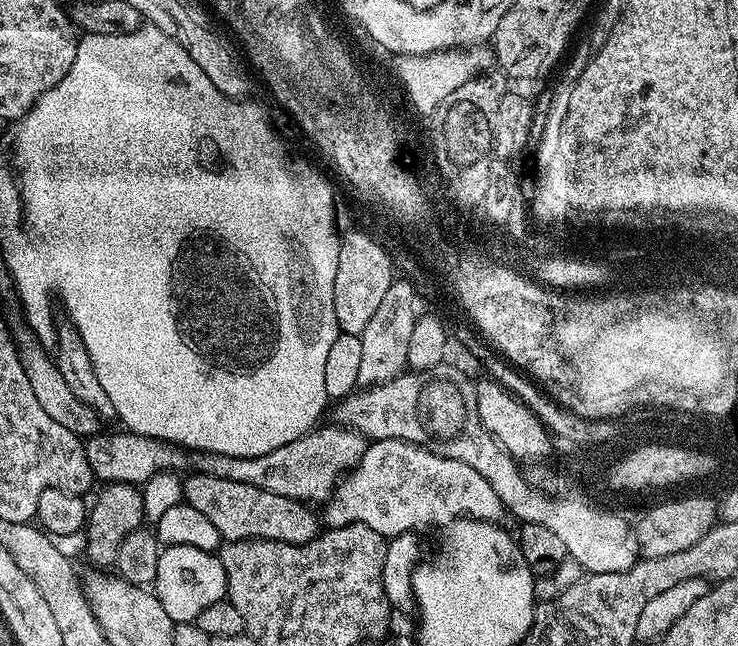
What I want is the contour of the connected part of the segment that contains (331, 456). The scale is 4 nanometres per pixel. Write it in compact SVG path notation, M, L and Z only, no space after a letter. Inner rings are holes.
M330 424L323 428L317 427L308 432L307 435L294 442L286 443L269 454L255 455L254 458L234 458L233 456L214 455L212 453L192 453L181 448L179 445L169 444L165 440L150 438L146 435L138 435L136 432L127 430L120 431L120 434L106 434L100 432L89 437L85 441L85 452L87 462L92 470L93 477L101 483L123 483L142 486L155 479L159 474L167 472L180 472L182 468L194 465L194 468L202 473L208 473L214 477L228 478L234 482L244 482L250 486L257 486L262 490L269 490L272 494L279 494L282 497L304 502L307 496L314 496L314 504L326 502L332 496L332 489L339 481L341 472L354 468L365 453L368 442L360 433L341 425Z

